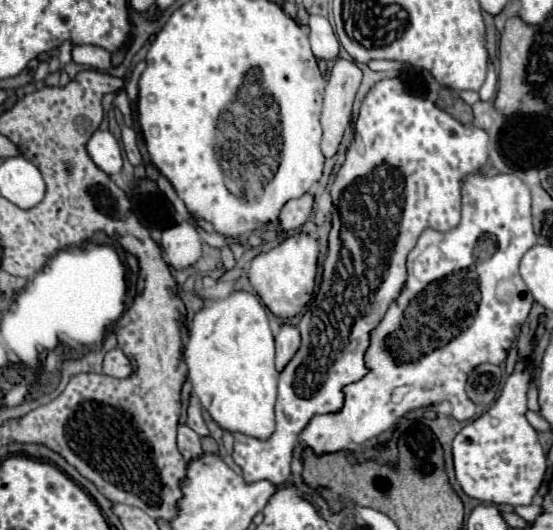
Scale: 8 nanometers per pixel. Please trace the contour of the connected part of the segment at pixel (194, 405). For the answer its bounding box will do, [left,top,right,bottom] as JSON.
[187,396,209,436]

